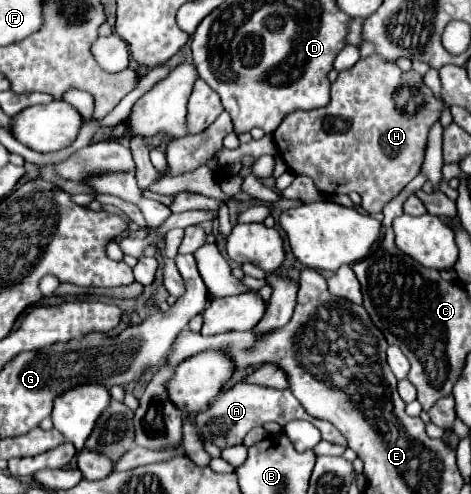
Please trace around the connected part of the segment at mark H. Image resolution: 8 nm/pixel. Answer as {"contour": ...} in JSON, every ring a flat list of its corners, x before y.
{"contour":[[372,53,354,67,340,71,332,83,332,101,326,107,290,113,274,131,274,141,290,171,310,177,318,191,328,195,356,191,362,197,362,207,374,215,420,173,428,147,428,131,440,119,442,109,442,101,424,85,420,73,402,71,396,63,388,63]]}

